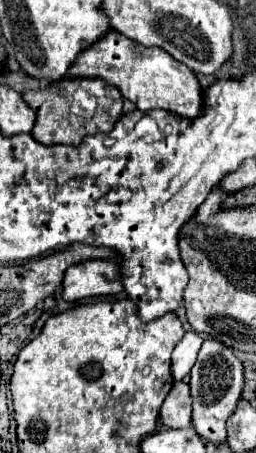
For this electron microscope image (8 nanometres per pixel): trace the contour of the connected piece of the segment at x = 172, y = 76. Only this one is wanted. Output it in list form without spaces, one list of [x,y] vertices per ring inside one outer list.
[[[111,30],[105,38],[95,42],[91,48],[79,54],[77,62],[69,70],[75,76],[103,78],[105,82],[119,88],[123,98],[131,100],[141,112],[163,108],[181,118],[197,118],[203,112],[203,92],[197,76],[181,62],[177,62],[169,52],[161,48],[145,48],[119,32]]]

